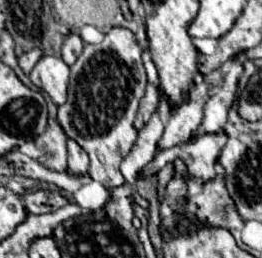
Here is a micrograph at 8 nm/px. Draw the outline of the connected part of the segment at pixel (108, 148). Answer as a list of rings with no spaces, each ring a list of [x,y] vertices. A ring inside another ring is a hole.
[[[122,27],[110,29],[98,45],[84,45],[82,55],[70,67],[68,101],[58,107],[56,121],[66,137],[74,139],[88,153],[90,177],[100,181],[104,187],[118,187],[124,183],[118,165],[138,137],[134,117],[146,85],[142,47],[136,35]]]

